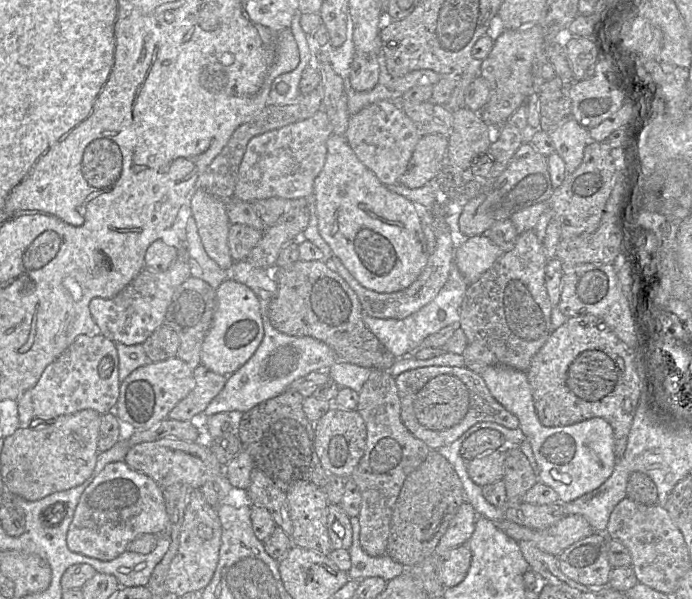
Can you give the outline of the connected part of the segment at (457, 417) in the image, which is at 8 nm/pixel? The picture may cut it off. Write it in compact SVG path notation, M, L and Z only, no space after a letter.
M441 374L429 380L414 399L419 423L434 431L447 430L458 424L469 407L469 392L461 379Z

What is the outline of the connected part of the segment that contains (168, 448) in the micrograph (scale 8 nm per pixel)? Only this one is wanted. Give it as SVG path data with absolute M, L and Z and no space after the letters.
M163 438L131 446L124 462L135 471L152 478L161 488L183 483L191 489L199 489L206 482L221 479L224 469L209 447L175 438Z

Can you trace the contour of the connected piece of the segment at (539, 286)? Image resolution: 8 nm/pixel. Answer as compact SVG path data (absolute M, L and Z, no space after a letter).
M534 230L518 235L515 246L503 255L477 281L468 285L461 308L458 326L464 331L467 344L462 353L464 365L481 374L487 367L503 365L527 371L533 357L552 333L551 312L553 305L545 286L547 257L542 241Z

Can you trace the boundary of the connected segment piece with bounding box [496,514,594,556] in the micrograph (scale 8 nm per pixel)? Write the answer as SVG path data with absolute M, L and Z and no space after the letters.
M567 514L556 524L541 530L521 526L505 518L496 524L516 542L529 541L553 556L594 533L587 520L578 514Z

